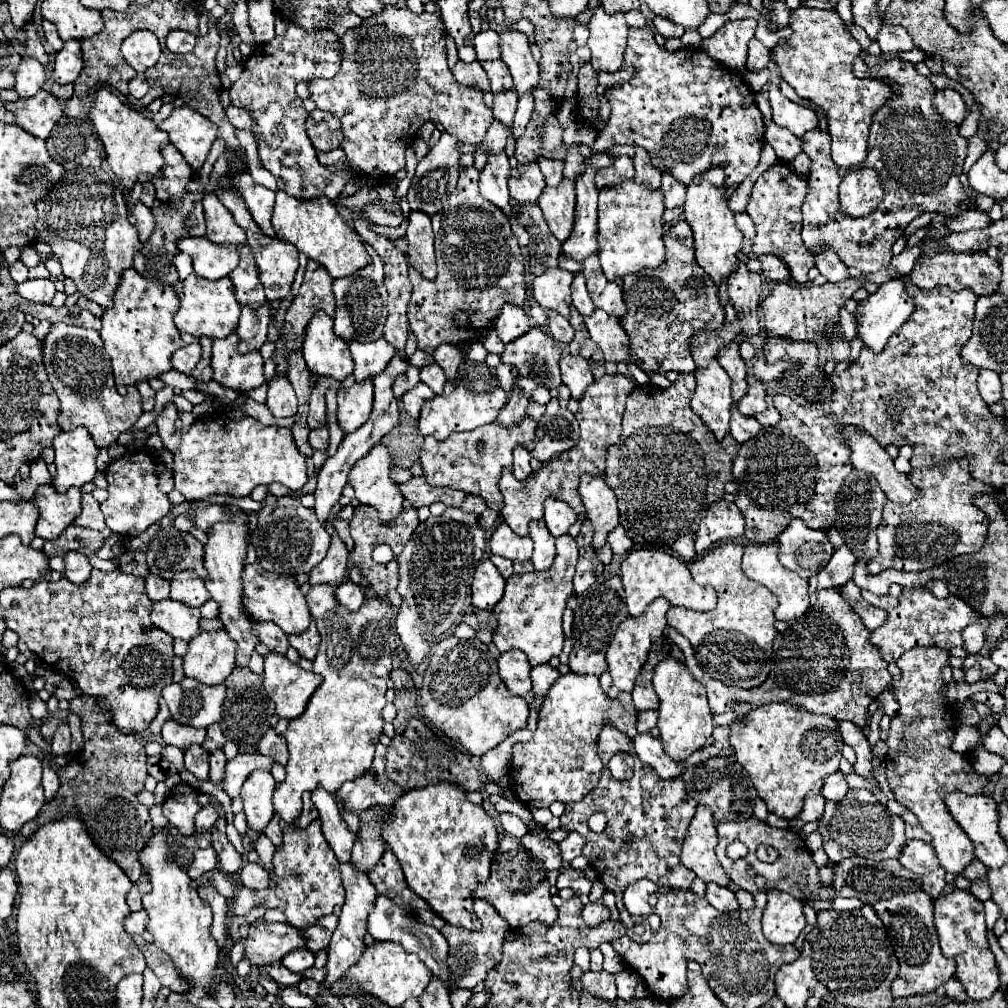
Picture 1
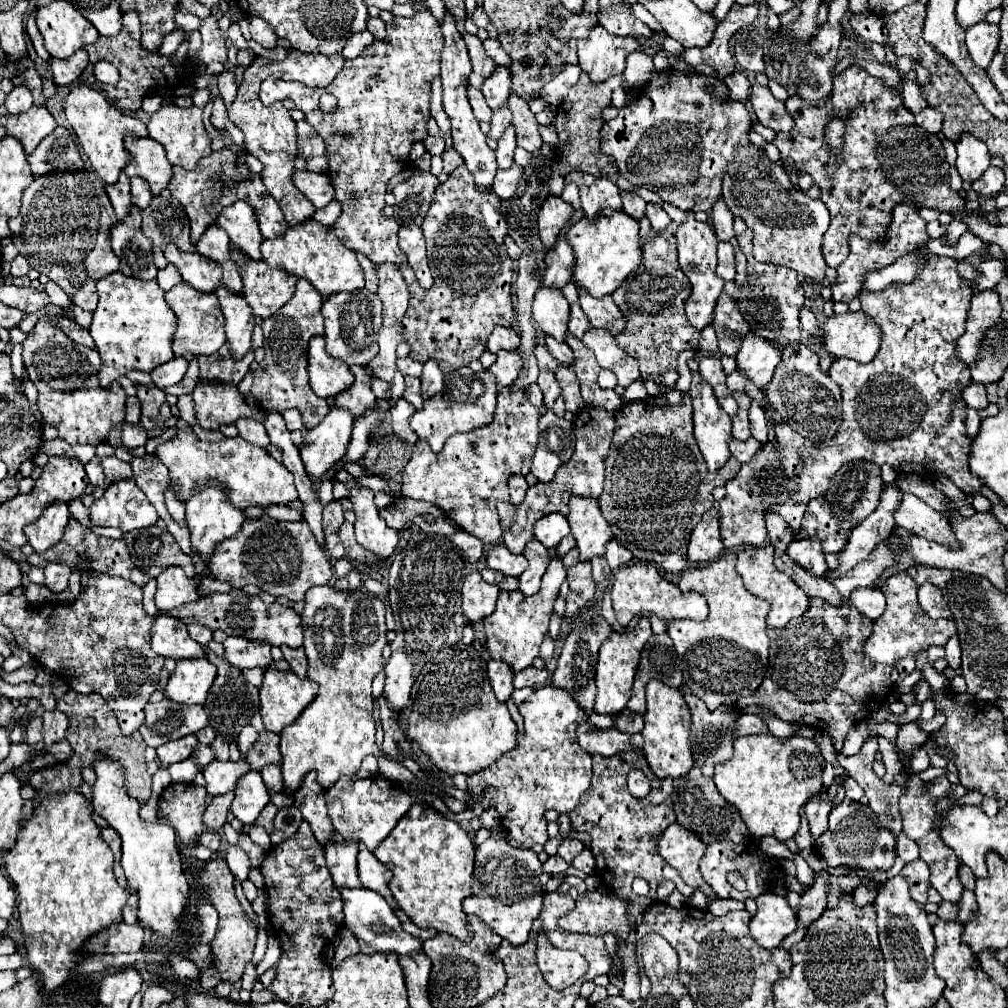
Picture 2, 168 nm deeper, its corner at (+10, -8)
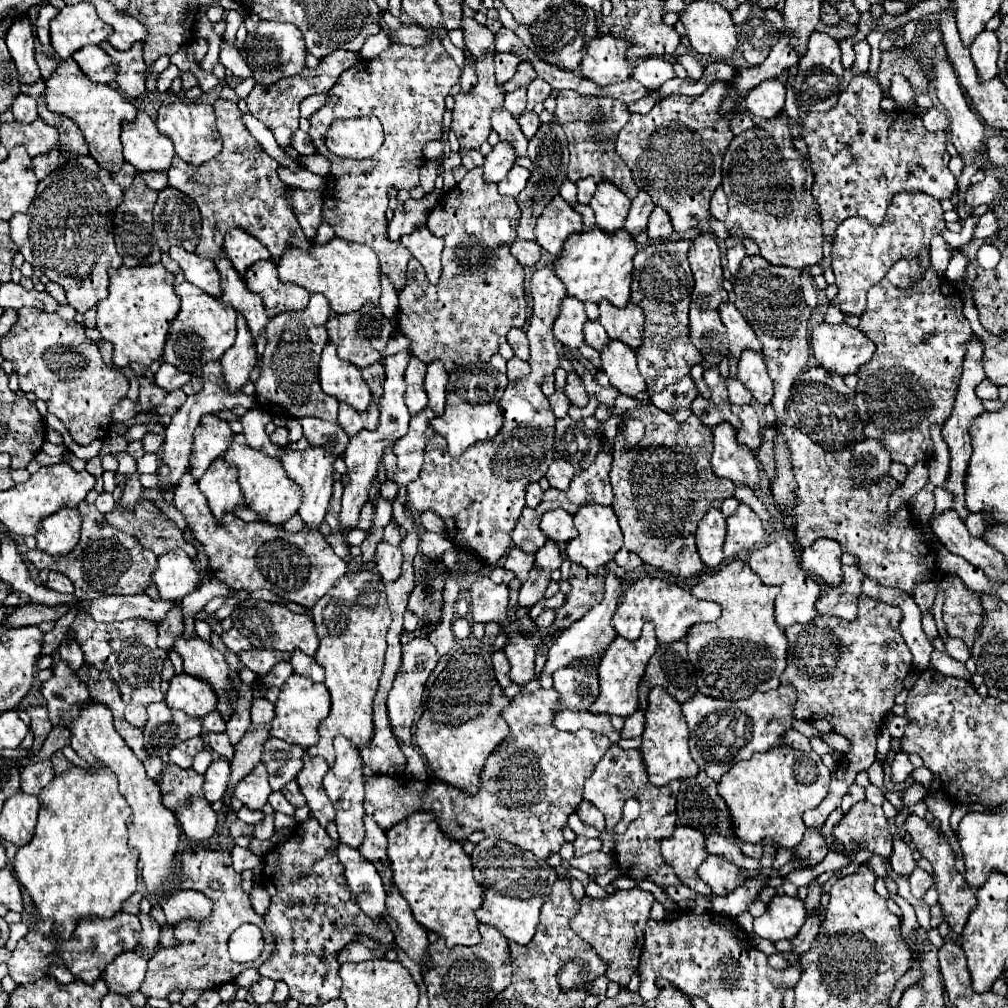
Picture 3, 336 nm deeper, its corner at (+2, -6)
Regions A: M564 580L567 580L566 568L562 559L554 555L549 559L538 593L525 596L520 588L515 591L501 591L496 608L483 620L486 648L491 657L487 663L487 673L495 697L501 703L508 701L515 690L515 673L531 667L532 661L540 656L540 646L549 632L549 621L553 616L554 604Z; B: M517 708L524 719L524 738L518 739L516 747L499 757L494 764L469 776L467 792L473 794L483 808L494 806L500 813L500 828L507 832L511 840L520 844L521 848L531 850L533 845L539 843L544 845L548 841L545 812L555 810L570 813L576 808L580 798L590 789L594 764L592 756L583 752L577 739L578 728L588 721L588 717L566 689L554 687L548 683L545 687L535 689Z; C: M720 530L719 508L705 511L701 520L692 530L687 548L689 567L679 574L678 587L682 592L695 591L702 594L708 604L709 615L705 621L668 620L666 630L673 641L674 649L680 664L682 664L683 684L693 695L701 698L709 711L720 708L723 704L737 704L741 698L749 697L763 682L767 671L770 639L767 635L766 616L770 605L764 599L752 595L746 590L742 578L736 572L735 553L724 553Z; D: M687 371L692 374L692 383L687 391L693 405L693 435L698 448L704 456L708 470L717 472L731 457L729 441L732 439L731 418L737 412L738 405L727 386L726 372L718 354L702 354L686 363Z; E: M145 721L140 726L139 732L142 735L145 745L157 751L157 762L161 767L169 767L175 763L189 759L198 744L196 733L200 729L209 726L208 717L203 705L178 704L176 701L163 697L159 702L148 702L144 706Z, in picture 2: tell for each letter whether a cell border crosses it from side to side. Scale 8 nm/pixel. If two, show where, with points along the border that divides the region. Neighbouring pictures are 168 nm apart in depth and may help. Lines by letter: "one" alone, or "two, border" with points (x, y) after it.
A: two, border (491, 659), (502, 660), (514, 674)
B: one
C: two, border (722, 555), (720, 554), (714, 560), (703, 565), (689, 567)
D: two, border (698, 358), (698, 372), (710, 386), (721, 408), (731, 417)
E: two, border (194, 734), (186, 734), (180, 738), (167, 740), (155, 748)

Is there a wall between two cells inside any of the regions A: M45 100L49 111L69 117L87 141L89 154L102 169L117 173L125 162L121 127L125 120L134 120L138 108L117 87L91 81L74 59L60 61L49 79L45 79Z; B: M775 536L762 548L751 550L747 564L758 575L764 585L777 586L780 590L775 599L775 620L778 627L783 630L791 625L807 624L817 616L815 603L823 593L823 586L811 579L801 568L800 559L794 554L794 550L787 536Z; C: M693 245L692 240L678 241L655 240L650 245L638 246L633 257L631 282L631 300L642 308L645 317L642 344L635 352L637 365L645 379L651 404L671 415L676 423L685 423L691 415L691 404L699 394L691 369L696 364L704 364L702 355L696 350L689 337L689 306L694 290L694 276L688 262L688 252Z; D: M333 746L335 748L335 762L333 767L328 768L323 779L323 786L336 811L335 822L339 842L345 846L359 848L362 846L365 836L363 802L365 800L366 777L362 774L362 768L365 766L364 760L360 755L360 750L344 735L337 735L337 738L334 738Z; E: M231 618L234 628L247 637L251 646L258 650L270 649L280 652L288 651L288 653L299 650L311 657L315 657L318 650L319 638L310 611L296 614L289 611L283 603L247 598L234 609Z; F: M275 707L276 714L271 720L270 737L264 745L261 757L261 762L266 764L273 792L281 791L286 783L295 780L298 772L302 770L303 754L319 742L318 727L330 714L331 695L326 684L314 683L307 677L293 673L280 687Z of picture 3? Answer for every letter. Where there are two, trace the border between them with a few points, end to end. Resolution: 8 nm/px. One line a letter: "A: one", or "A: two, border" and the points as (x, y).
A: one
B: one
C: one
D: one
E: one
F: two, border (270, 736), (298, 744), (305, 750)

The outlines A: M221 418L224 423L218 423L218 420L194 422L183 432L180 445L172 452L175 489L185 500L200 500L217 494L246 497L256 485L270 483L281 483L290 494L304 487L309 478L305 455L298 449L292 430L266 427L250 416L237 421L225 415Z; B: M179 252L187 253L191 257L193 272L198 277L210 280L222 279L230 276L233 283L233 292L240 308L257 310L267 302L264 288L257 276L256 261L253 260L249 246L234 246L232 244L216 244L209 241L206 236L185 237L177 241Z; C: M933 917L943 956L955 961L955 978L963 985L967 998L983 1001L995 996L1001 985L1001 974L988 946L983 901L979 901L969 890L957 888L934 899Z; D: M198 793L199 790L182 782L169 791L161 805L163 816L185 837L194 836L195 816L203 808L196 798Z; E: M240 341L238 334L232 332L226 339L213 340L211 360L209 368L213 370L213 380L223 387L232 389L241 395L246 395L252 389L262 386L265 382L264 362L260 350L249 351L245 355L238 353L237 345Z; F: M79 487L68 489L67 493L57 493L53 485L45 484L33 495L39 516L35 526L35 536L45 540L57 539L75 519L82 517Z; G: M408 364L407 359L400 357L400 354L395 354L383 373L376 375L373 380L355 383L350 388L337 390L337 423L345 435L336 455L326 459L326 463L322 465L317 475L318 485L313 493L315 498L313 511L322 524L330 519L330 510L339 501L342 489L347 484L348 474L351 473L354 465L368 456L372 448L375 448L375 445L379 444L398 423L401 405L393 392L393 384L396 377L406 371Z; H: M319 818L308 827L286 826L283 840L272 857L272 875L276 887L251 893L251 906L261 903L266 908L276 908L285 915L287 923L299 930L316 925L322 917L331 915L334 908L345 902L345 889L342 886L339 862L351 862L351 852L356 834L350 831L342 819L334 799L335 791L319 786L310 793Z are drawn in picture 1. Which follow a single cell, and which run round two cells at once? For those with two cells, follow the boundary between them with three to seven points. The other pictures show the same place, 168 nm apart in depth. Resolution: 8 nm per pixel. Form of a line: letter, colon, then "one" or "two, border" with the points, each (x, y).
A: one
B: two, border (237, 246), (238, 260), (229, 275)
C: one
D: one
E: one
F: one
G: two, border (373, 380), (373, 397), (369, 417), (354, 432), (345, 434)
H: two, border (319, 818), (321, 833), (339, 861)

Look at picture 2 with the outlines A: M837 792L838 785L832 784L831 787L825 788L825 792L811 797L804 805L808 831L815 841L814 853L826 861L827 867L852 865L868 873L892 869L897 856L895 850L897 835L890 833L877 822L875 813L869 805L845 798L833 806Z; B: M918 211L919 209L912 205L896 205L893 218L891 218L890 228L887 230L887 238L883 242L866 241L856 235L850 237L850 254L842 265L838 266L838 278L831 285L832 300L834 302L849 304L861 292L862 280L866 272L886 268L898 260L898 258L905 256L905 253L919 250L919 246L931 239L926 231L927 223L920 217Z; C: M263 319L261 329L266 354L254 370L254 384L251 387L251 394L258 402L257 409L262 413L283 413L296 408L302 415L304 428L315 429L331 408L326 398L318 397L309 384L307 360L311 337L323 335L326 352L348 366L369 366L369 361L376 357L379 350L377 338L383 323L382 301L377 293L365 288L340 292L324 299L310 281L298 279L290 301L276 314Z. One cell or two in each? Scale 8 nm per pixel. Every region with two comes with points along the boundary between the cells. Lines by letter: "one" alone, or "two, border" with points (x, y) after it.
A: two, border (833, 806), (828, 816), (827, 829), (814, 840)
B: one
C: two, border (324, 299), (320, 310), (324, 325), (323, 334)

